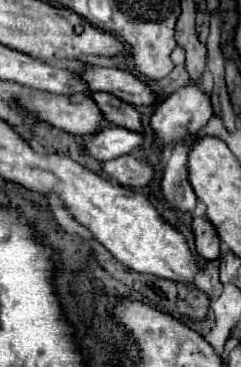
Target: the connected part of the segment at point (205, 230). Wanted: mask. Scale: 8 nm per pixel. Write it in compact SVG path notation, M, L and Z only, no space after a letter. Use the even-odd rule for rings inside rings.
M204 216L202 218L194 218L192 230L194 230L194 236L196 236L196 252L202 258L206 258L206 260L220 258L218 234L216 234L214 226Z

